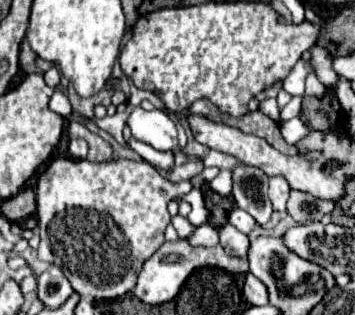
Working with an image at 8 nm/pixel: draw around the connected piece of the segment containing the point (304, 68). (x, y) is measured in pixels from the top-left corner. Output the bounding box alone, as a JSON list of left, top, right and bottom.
[284,60,312,96]

